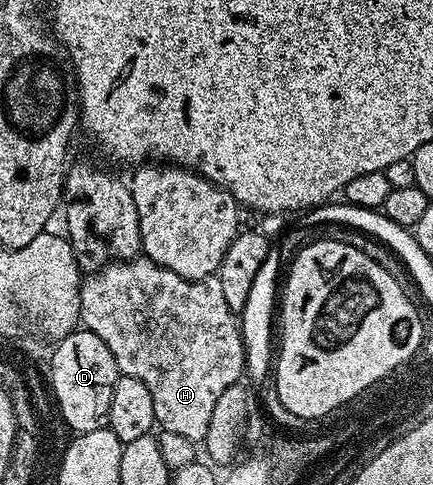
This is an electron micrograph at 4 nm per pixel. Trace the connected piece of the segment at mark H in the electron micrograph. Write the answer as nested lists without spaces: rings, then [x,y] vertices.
[[[145,257],[123,259],[107,263],[83,278],[80,309],[81,326],[108,345],[119,372],[144,381],[148,393],[152,393],[155,424],[163,431],[202,441],[220,393],[242,379],[246,366],[240,319],[228,309],[220,281],[216,277],[185,279]]]

